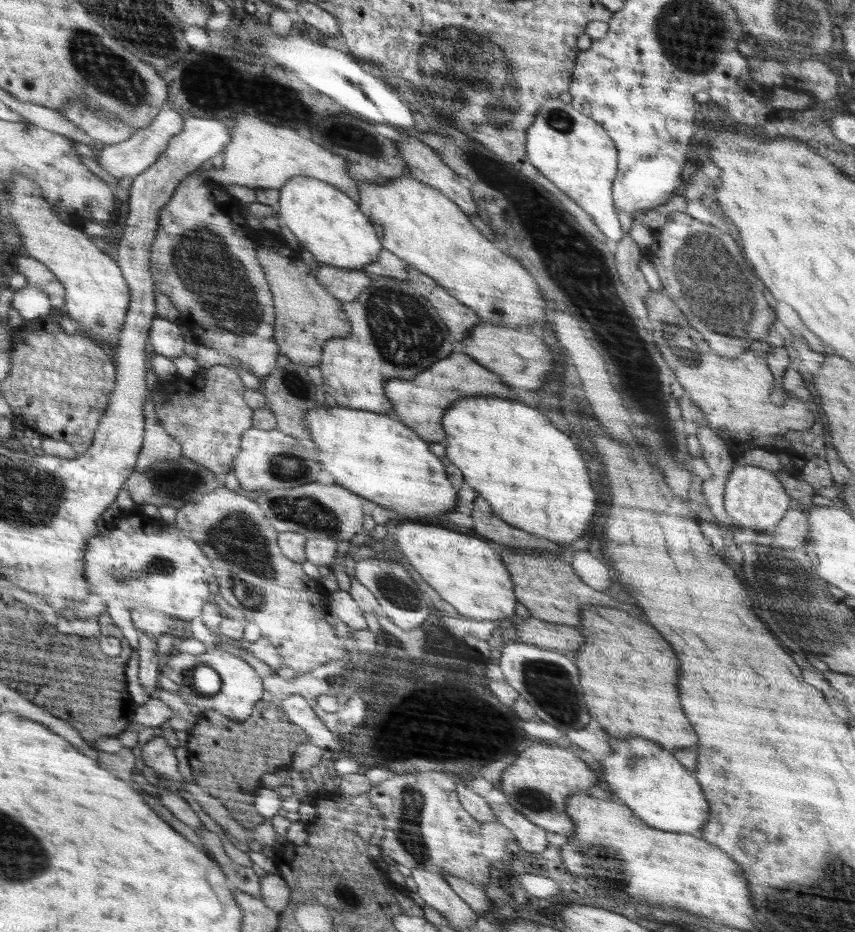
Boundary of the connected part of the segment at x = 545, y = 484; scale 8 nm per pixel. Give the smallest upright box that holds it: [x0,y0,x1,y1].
[441,397,596,544]

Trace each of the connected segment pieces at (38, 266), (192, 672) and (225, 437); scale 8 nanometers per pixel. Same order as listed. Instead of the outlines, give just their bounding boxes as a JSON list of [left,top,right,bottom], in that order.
[[16,253,65,309],[160,650,265,721],[153,365,253,479]]

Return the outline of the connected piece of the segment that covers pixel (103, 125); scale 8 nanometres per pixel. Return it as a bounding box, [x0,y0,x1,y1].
[60,101,137,147]

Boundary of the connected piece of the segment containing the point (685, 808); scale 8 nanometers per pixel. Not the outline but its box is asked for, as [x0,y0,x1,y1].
[600,736,711,834]

